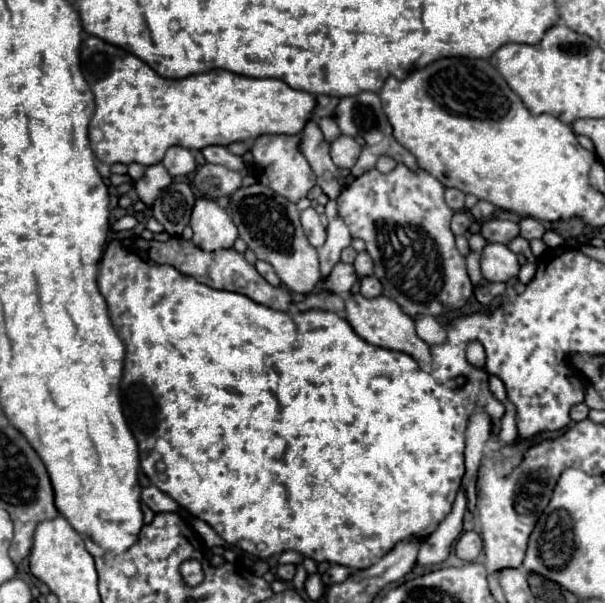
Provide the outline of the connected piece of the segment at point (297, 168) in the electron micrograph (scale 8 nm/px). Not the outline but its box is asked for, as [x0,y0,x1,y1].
[251,135,315,203]

